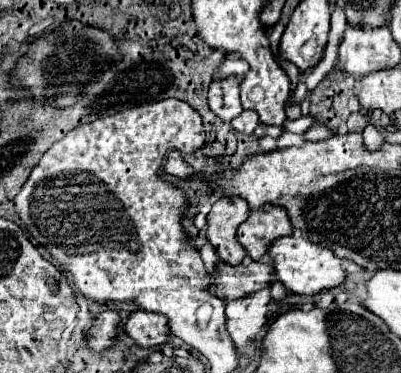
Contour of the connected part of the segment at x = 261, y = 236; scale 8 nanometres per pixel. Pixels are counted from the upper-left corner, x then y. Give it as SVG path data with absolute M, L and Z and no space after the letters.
M263 205L257 211L251 211L245 225L239 227L237 237L239 243L245 247L249 257L253 261L261 261L263 255L267 255L269 245L283 235L291 235L293 227L289 223L289 217L283 207Z

